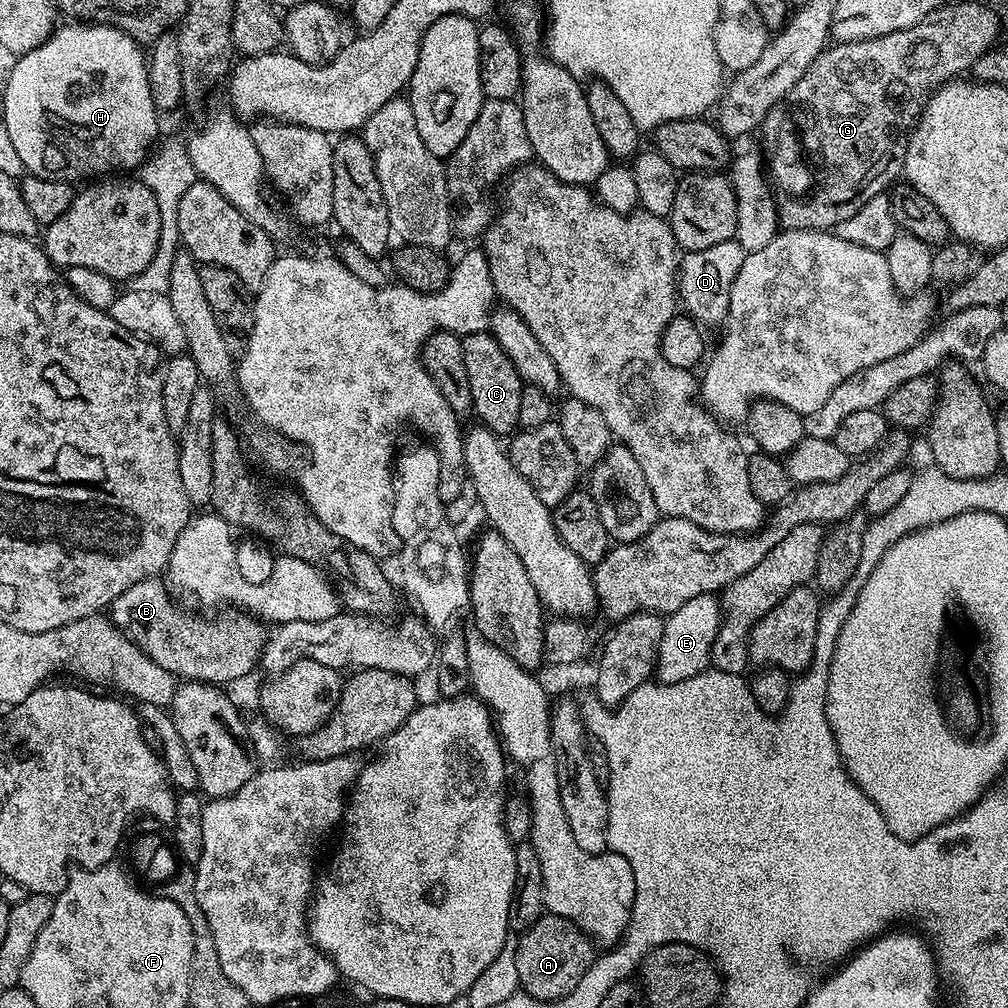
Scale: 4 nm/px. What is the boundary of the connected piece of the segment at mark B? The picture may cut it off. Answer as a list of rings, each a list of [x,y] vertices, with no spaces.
[[[160,578],[134,582],[130,590],[114,598],[110,619],[146,655],[154,658],[162,670],[170,670],[172,676],[185,681],[201,680],[204,684],[229,686],[261,663],[270,635],[265,621],[243,610],[228,610],[225,616],[203,620],[172,604],[171,594],[169,585]]]

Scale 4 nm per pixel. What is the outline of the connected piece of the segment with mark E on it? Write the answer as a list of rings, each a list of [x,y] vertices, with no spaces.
[[[713,594],[690,598],[686,606],[678,606],[678,610],[671,612],[664,621],[661,648],[656,658],[654,676],[659,683],[686,682],[709,667],[721,615],[721,601]]]

